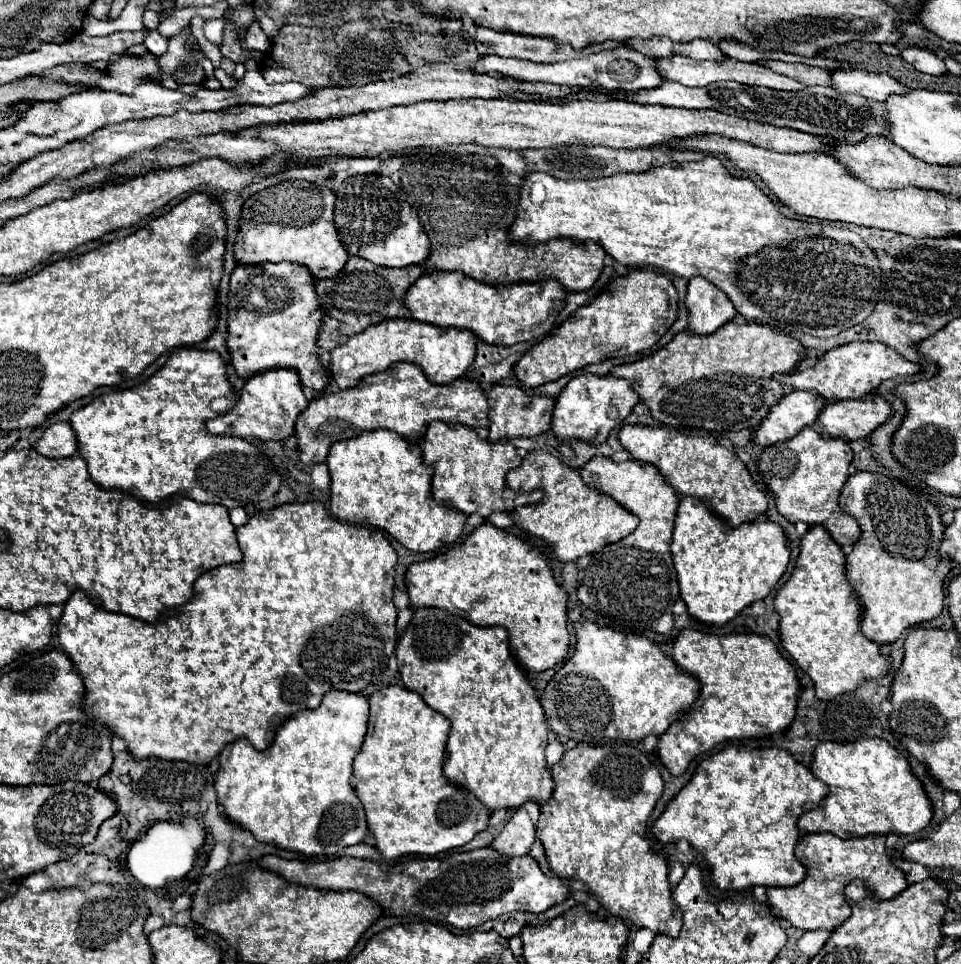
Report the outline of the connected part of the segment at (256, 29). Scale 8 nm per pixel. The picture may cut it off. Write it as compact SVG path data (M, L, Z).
M255 22L250 27L241 44L242 48L246 48L246 50L258 50L264 53L269 51L272 46L271 40L262 30L260 22Z

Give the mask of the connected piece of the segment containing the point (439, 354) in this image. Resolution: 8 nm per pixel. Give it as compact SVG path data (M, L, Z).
M392 318L372 324L368 330L350 336L346 344L334 348L330 352L330 372L340 388L348 388L356 386L366 374L382 372L394 362L412 362L424 370L432 384L450 384L470 368L474 354L476 336L468 330L438 328L412 318Z

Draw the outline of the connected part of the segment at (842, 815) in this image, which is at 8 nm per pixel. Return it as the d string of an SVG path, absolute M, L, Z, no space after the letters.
M862 738L850 744L820 742L812 754L810 772L828 784L830 794L814 808L798 818L802 832L830 832L838 838L856 838L866 834L916 834L932 820L932 808L918 778L914 778L908 760L882 738Z

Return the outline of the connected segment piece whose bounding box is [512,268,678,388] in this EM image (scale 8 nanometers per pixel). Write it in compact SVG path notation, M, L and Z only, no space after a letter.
M640 268L628 276L616 278L610 290L603 291L588 305L578 308L554 334L532 346L512 368L514 378L522 388L538 388L588 364L596 364L606 358L624 358L652 348L666 334L678 314L674 284L672 300L666 292L670 282L668 274L652 268Z

